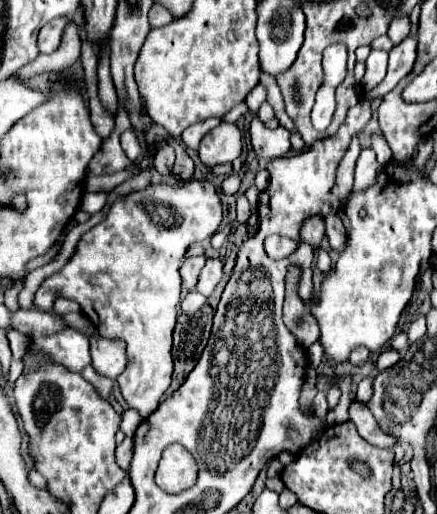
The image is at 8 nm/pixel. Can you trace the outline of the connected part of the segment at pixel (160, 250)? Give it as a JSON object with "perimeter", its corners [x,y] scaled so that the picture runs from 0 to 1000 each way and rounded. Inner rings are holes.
{"perimeter":[[[437,352],[419,364],[341,360],[259,395],[245,422],[199,449],[172,496],[126,535],[108,539],[80,578],[85,601],[112,605],[130,574],[172,582],[190,609],[213,625],[231,656],[286,667],[291,714],[268,733],[286,784],[332,815],[368,784],[396,730],[396,640],[414,570],[410,516],[428,481],[446,469],[478,465],[506,434],[506,391],[478,352]],[[332,391],[368,391],[414,422],[405,438],[368,446],[341,430]],[[332,465],[332,469],[327,469]]]}

